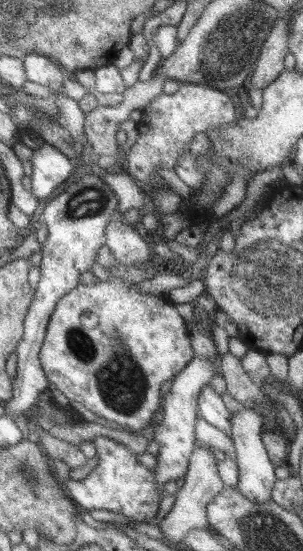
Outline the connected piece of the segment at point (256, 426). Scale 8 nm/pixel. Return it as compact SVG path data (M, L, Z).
M245 408L240 412L231 412L231 442L237 454L237 466L239 471L238 481L236 484L239 492L254 504L263 504L271 501L271 490L275 484L275 468L271 462L265 446L261 440L261 434L265 428L265 418L257 410Z

